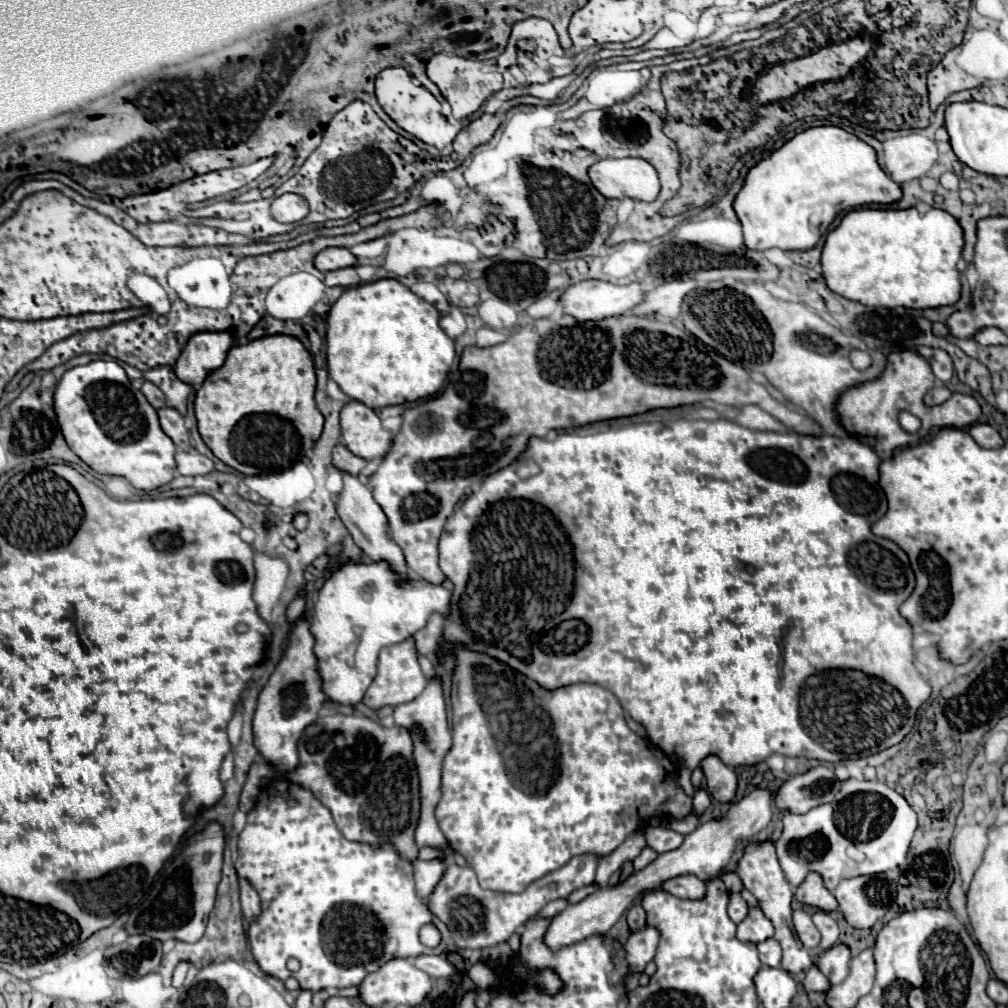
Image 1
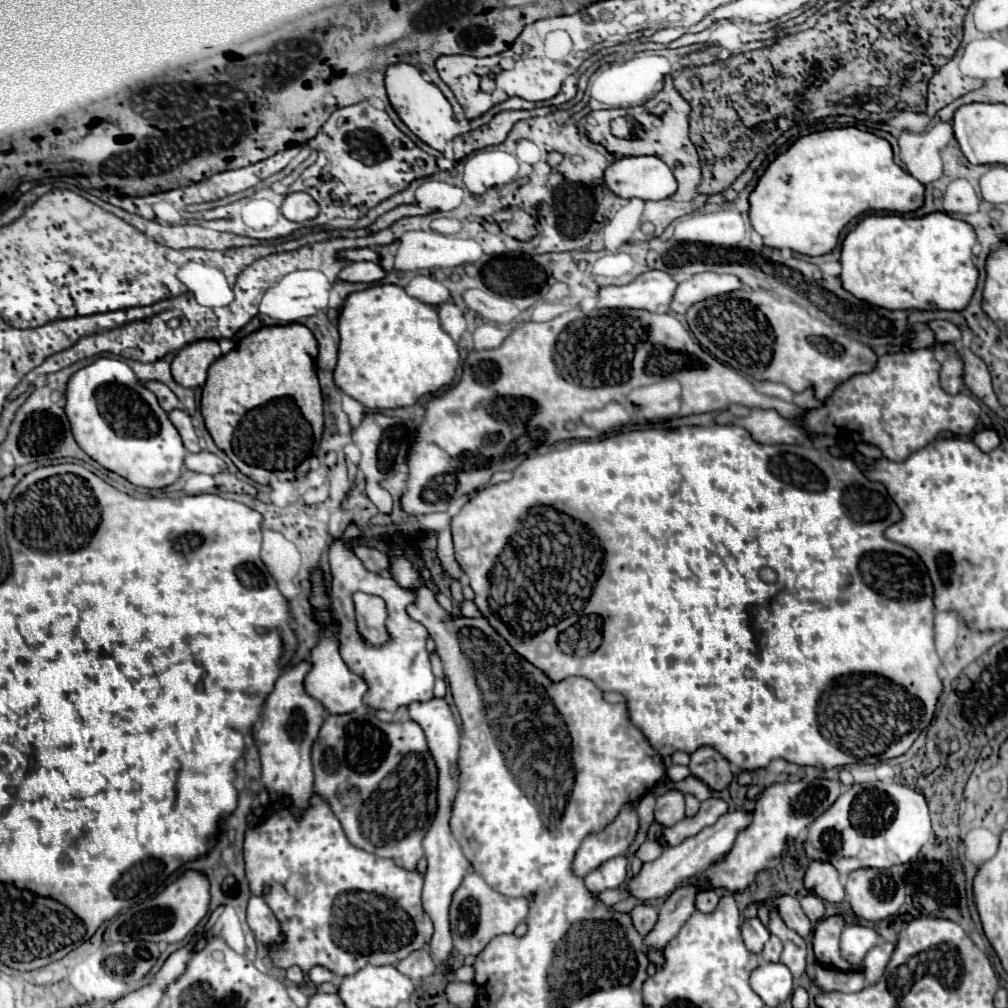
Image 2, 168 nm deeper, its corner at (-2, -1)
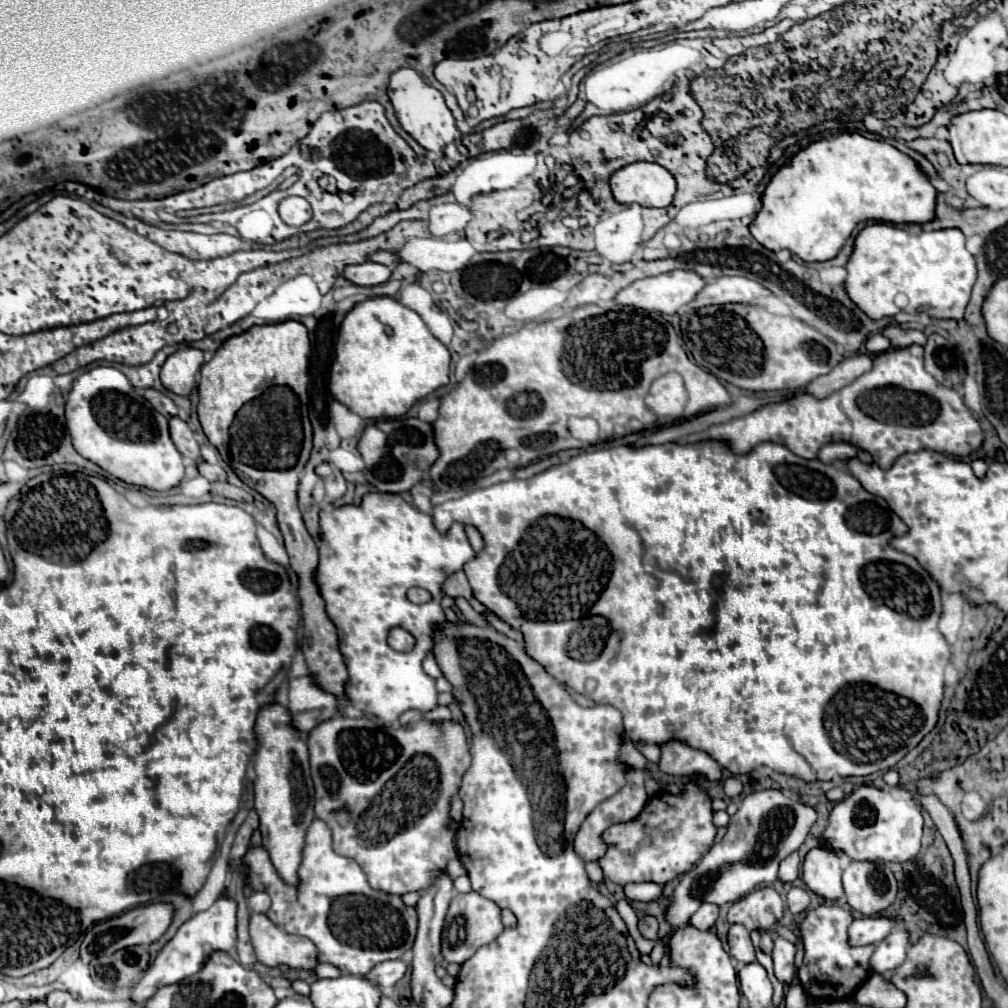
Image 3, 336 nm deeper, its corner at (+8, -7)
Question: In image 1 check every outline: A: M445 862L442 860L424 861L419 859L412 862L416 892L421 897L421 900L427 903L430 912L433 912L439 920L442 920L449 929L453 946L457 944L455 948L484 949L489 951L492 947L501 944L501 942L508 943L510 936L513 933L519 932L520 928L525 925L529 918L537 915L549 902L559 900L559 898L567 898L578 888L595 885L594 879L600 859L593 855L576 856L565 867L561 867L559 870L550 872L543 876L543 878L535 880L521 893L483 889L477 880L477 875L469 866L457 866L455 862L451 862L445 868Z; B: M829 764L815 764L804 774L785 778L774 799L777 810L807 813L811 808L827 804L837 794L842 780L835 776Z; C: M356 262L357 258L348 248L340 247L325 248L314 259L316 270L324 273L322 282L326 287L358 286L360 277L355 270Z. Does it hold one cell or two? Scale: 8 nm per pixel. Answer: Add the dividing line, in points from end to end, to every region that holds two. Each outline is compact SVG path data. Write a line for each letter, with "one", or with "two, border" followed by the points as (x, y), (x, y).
A: two, border (445, 868), (429, 893), (427, 903)
B: one
C: two, border (355, 267), (348, 265), (331, 269), (324, 273)

